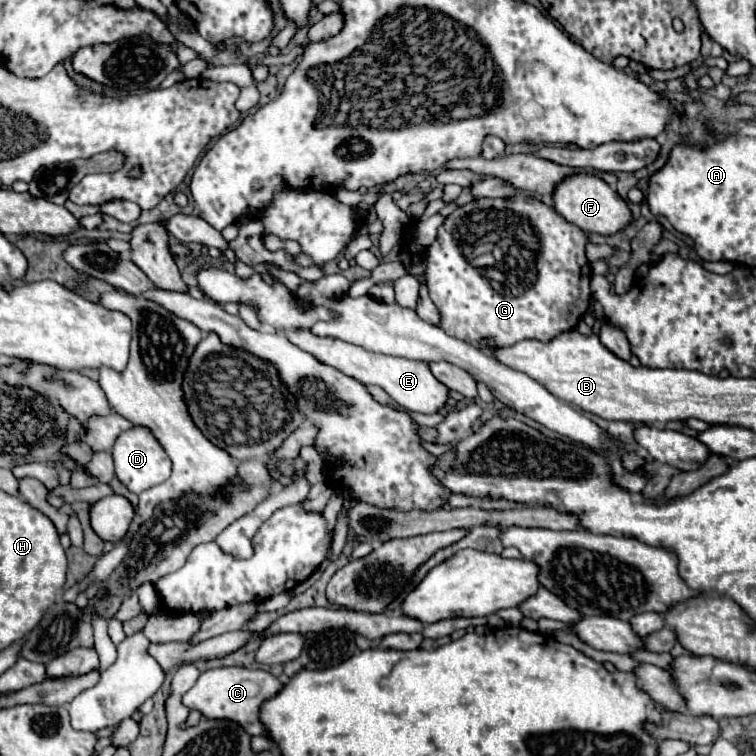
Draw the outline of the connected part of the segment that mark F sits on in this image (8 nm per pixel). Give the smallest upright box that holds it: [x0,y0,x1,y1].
[554,175,632,235]

